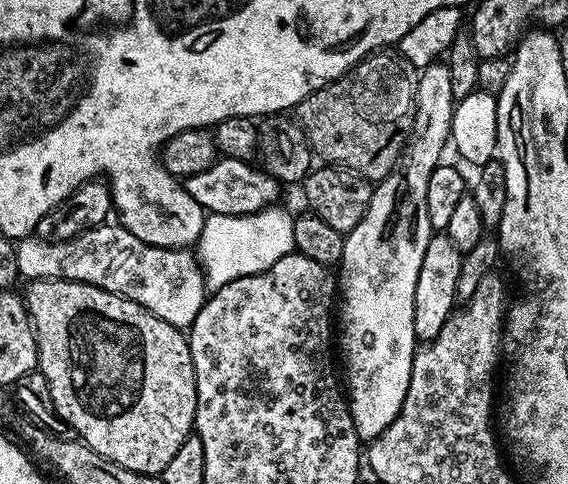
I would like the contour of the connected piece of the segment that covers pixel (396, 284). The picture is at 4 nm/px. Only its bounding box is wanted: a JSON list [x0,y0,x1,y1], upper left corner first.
[341,62,453,442]

